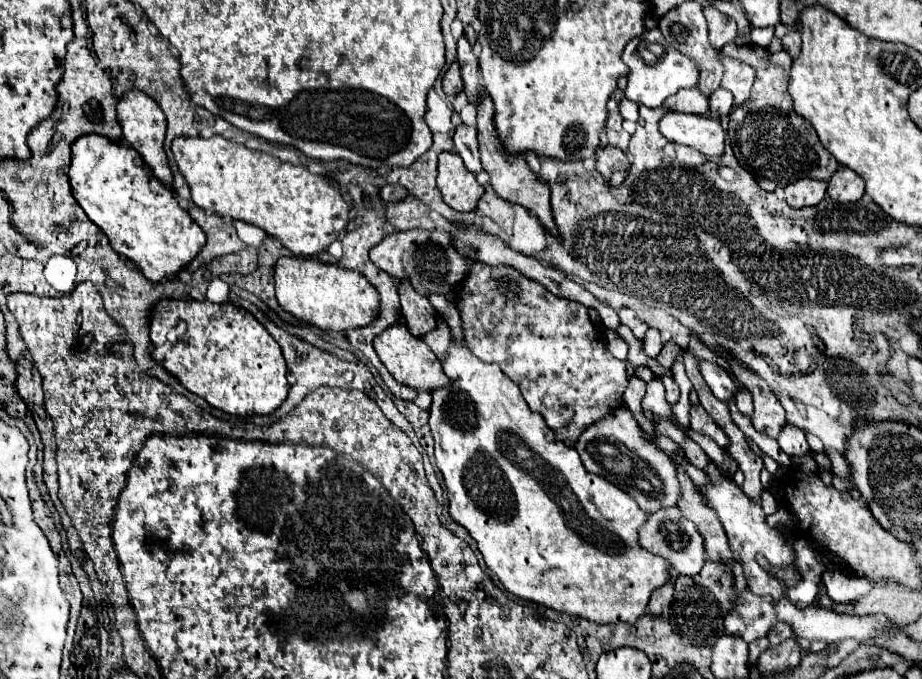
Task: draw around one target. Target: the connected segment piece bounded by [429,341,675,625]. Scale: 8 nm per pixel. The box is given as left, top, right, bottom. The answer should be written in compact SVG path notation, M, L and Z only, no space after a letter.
M451 341L441 365L443 365L445 375L451 381L449 381L447 387L431 391L433 403L431 403L431 409L429 409L429 427L431 427L431 435L435 439L435 459L437 459L439 471L443 473L445 487L447 487L447 493L449 493L449 515L471 533L471 537L475 539L477 549L481 551L481 555L485 559L485 565L491 569L491 573L497 575L497 579L501 581L501 585L509 593L513 593L521 599L551 607L559 613L585 617L593 623L617 623L617 621L623 621L623 623L629 623L629 625L637 623L637 619L641 615L645 615L645 611L647 611L647 603L649 603L651 593L659 587L665 587L669 581L675 581L671 577L671 569L673 569L671 563L667 559L661 559L659 555L653 555L653 553L641 549L639 543L637 543L639 529L645 525L647 513L627 493L623 493L619 487L615 487L609 481L599 479L597 475L585 471L585 467L579 459L579 453L573 447L565 447L565 443L555 439L555 433L547 427L545 419L541 419L541 415L537 415L529 409L521 391L511 383L511 379L507 379L503 375L499 365L483 363L481 359L477 359L473 355L473 351L467 347L467 343L457 343L457 341Z

